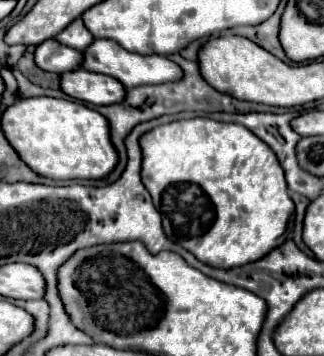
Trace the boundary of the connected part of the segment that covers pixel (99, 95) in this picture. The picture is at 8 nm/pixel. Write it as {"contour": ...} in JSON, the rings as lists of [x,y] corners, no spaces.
{"contour":[[[71,70],[61,74],[61,90],[81,102],[89,102],[95,106],[121,102],[125,96],[123,86],[105,74],[95,74],[87,70]]]}

